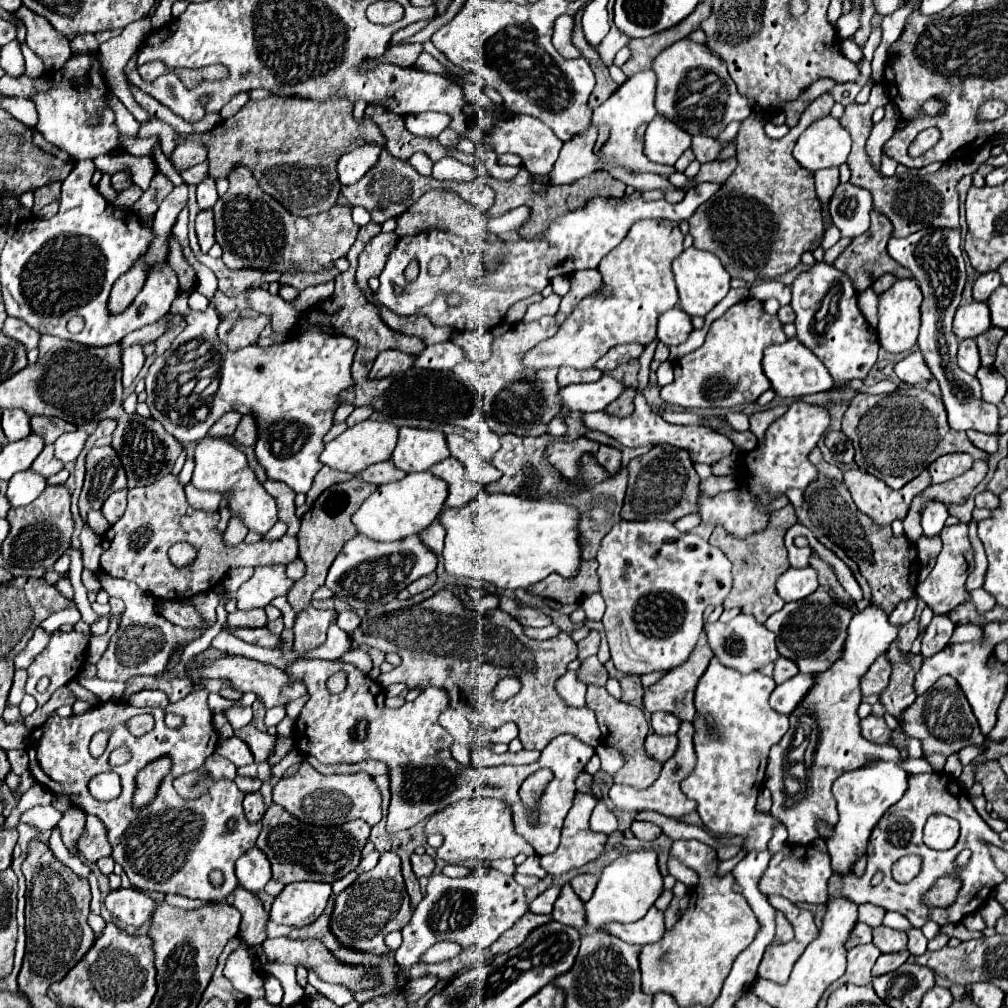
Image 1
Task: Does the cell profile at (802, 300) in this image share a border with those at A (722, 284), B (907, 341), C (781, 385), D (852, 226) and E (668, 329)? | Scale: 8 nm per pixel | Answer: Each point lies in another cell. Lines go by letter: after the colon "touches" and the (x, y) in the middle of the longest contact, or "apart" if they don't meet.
A: apart
B: touches (877, 338)
C: touches (818, 358)
D: apart
E: apart

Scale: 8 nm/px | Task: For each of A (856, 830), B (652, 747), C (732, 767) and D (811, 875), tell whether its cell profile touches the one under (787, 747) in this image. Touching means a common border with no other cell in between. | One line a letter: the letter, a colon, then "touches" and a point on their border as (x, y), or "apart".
A: touches (834, 795)
B: apart
C: touches (771, 748)
D: touches (799, 844)

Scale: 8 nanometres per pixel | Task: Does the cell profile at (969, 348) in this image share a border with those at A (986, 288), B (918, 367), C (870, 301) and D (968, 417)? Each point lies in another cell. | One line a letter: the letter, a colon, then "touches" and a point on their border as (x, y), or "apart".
A: apart
B: apart
C: apart
D: touches (957, 362)

